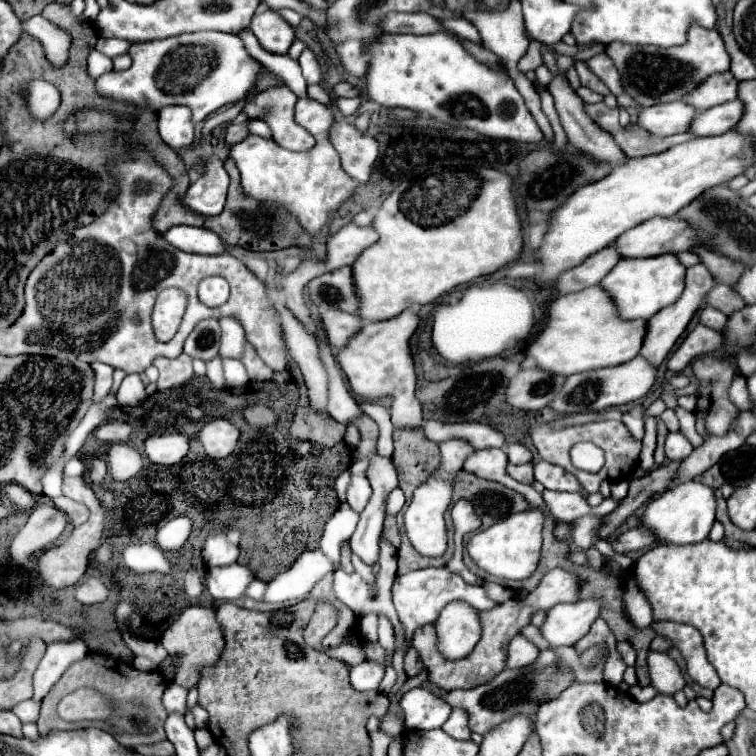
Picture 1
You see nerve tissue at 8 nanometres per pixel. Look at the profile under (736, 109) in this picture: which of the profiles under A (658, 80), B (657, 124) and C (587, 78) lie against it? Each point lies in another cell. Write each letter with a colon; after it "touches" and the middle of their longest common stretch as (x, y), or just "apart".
A: apart
B: touches (692, 121)
C: apart

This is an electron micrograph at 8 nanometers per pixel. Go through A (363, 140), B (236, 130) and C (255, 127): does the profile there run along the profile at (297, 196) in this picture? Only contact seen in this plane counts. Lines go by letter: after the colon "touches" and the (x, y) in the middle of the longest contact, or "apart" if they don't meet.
A: touches (339, 156)
B: touches (239, 141)
C: touches (261, 136)

